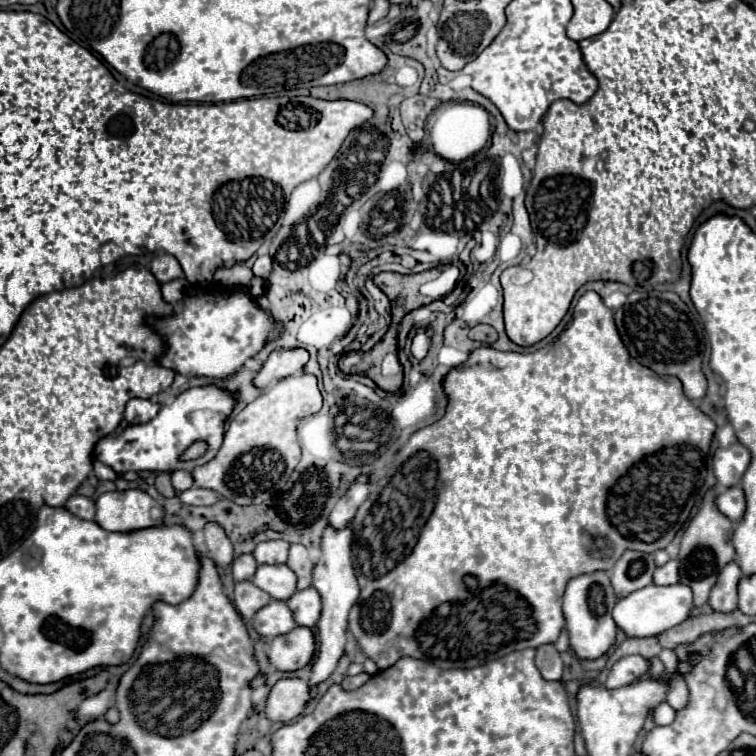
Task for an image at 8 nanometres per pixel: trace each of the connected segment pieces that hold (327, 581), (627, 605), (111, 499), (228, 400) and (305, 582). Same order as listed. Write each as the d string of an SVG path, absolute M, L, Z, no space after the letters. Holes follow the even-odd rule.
M330 524L326 526L320 542L320 558L314 566L314 580L312 586L320 592L322 598L322 618L318 622L318 632L320 632L320 648L316 662L312 666L312 680L310 684L324 682L336 668L340 656L344 654L344 644L346 644L346 626L348 626L348 612L358 600L360 588L356 582L356 574L352 568L352 554L350 554L350 544L352 544L352 528L332 528Z
M680 582L674 586L650 584L618 600L612 610L612 618L616 622L616 628L620 628L628 638L646 638L658 636L660 632L682 624L690 616L690 610L692 610L692 590L686 584Z
M144 490L104 492L96 500L96 522L110 532L160 526L164 508Z
M206 386L206 388L188 388L174 398L172 404L164 404L160 412L144 422L144 424L130 424L120 434L108 434L100 438L94 446L94 458L110 466L114 472L128 472L128 470L150 470L150 472L174 472L174 470L188 470L192 472L196 466L206 464L218 448L222 446L224 422L234 408L234 396L228 390ZM196 440L206 442L208 448L204 456L196 460L180 460L184 450L194 444Z
M292 544L286 564L298 576L298 590L308 588L310 586L310 556L308 556L308 550L302 544Z

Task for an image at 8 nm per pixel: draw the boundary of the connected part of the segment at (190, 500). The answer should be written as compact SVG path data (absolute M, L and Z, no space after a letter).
M192 486L184 492L180 492L178 496L184 504L192 504L192 506L210 506L210 504L218 502L214 490L204 490L204 488L198 488L198 486Z

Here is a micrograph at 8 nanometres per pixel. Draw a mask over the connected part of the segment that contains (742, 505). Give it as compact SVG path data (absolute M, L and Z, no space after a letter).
M732 486L722 490L716 496L716 508L726 514L732 522L738 522L738 518L742 518L742 510L746 510L746 500L742 494L740 486Z

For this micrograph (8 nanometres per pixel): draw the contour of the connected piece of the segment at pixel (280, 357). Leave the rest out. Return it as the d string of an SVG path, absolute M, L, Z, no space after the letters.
M296 348L296 350L274 350L268 356L268 360L264 362L264 366L260 368L260 372L254 376L252 384L256 388L260 388L260 390L268 388L276 380L282 380L282 378L292 376L298 370L302 370L306 362L308 362L308 354L302 348Z

